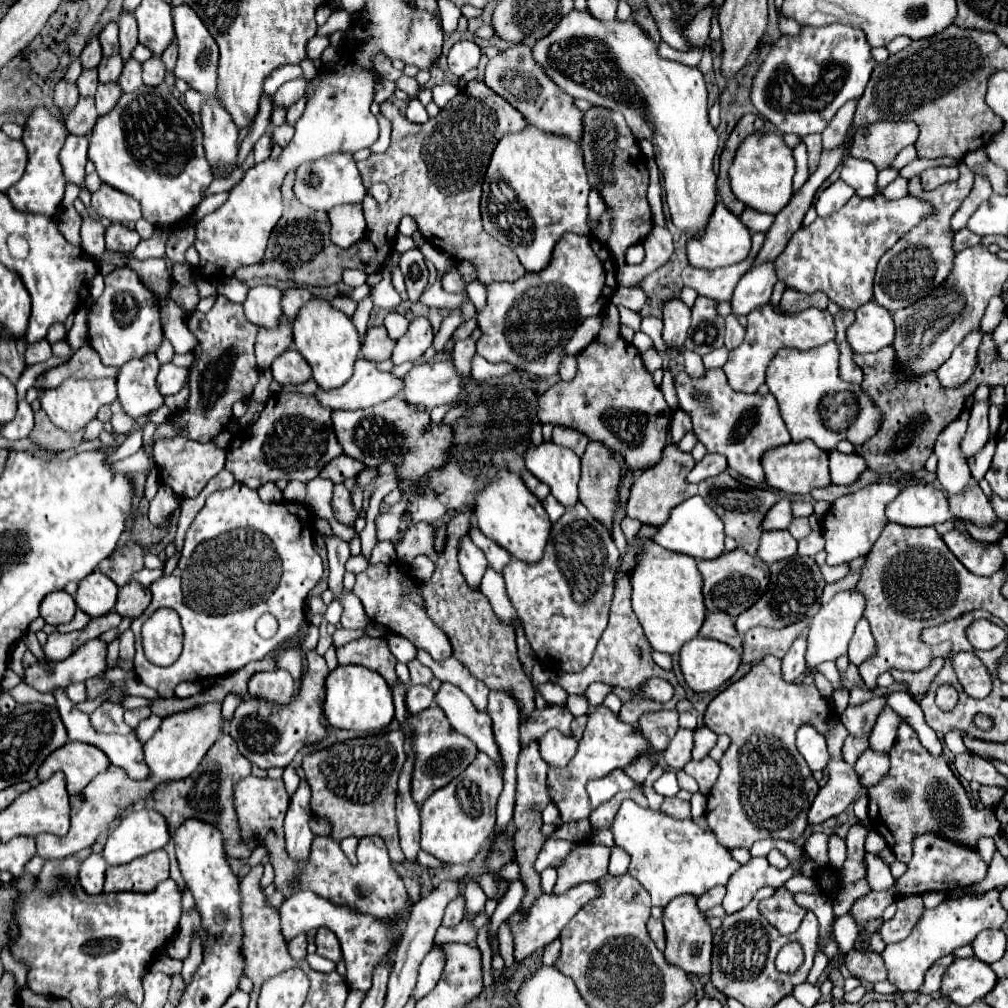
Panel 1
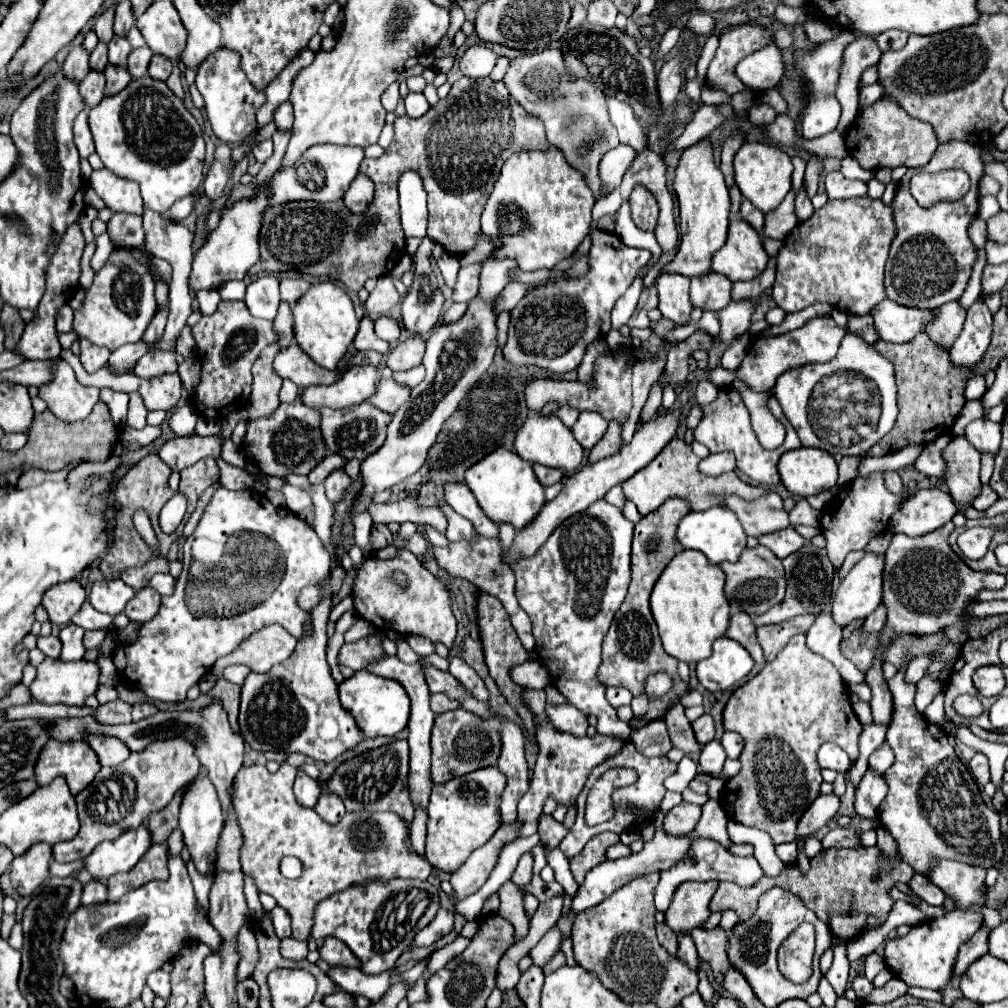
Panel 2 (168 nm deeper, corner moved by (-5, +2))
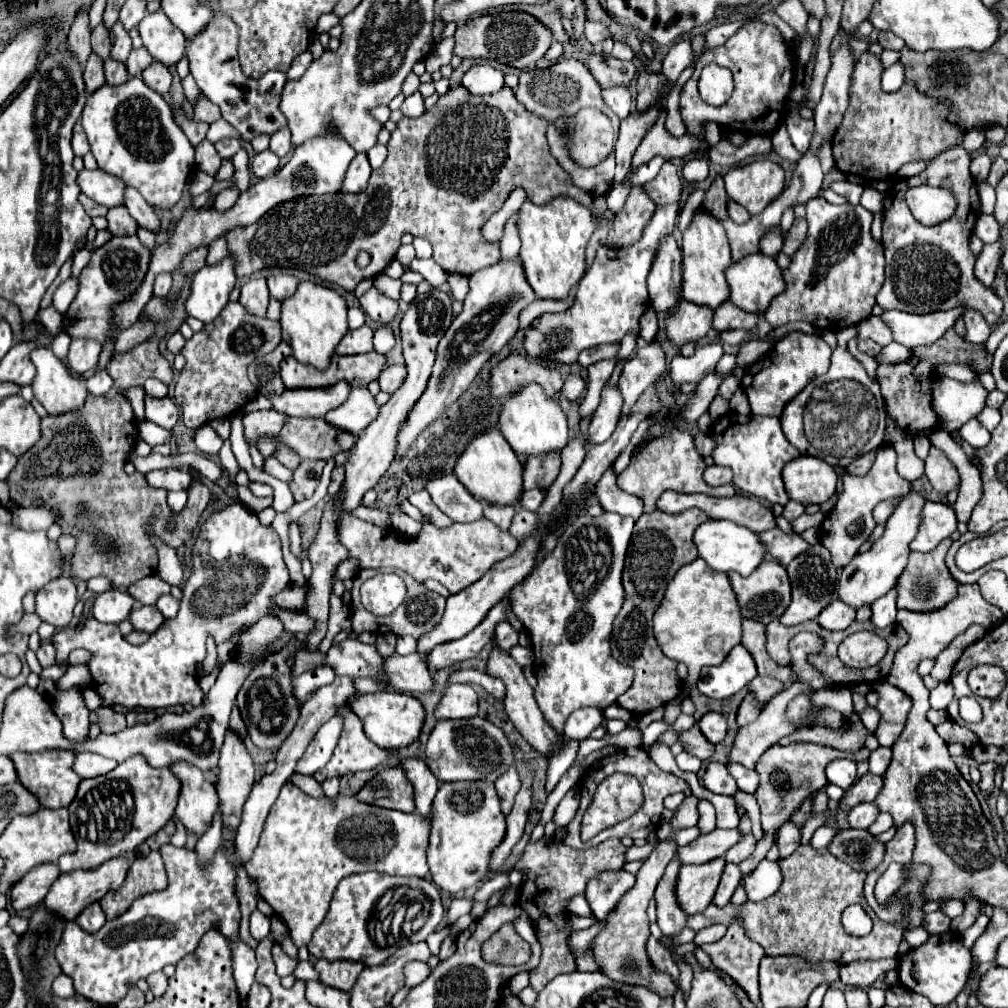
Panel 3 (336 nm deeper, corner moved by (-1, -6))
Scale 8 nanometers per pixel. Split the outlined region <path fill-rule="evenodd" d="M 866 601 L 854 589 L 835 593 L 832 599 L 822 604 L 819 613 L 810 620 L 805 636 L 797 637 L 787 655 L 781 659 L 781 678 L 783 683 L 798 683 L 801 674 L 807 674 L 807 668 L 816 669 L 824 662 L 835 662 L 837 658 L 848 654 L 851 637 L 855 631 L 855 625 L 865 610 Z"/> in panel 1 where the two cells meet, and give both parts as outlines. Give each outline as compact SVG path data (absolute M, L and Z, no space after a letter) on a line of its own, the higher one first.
M854 589L835 593L828 603L822 604L819 613L810 620L808 630L805 632L805 661L807 667L816 669L824 662L830 660L835 662L837 658L848 654L848 647L855 631L855 625L863 617L865 606L865 597Z
M797 637L787 655L781 659L781 678L783 683L798 683L801 674L807 674L805 661L806 637Z

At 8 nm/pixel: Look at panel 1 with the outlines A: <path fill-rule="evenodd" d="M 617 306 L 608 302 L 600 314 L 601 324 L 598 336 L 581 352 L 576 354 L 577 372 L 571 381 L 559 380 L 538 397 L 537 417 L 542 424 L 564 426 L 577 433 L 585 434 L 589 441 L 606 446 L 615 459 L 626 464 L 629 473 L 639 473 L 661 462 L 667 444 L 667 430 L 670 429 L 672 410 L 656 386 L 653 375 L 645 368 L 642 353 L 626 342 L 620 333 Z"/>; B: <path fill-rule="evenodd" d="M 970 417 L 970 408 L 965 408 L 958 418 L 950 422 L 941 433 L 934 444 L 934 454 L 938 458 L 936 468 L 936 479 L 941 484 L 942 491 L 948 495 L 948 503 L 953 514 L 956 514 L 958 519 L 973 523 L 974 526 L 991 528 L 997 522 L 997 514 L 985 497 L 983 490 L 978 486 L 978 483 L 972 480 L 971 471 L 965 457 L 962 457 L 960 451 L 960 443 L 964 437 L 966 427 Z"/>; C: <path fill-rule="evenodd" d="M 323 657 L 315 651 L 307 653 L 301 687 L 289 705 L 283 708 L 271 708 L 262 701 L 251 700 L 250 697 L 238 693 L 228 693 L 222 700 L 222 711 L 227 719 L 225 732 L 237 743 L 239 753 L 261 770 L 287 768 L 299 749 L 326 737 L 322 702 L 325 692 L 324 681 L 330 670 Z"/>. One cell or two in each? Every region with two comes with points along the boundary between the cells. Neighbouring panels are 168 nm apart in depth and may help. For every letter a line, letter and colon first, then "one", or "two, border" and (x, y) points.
A: one
B: two, border (971, 479), (962, 493), (948, 497)
C: two, border (245, 696), (236, 708), (228, 720)

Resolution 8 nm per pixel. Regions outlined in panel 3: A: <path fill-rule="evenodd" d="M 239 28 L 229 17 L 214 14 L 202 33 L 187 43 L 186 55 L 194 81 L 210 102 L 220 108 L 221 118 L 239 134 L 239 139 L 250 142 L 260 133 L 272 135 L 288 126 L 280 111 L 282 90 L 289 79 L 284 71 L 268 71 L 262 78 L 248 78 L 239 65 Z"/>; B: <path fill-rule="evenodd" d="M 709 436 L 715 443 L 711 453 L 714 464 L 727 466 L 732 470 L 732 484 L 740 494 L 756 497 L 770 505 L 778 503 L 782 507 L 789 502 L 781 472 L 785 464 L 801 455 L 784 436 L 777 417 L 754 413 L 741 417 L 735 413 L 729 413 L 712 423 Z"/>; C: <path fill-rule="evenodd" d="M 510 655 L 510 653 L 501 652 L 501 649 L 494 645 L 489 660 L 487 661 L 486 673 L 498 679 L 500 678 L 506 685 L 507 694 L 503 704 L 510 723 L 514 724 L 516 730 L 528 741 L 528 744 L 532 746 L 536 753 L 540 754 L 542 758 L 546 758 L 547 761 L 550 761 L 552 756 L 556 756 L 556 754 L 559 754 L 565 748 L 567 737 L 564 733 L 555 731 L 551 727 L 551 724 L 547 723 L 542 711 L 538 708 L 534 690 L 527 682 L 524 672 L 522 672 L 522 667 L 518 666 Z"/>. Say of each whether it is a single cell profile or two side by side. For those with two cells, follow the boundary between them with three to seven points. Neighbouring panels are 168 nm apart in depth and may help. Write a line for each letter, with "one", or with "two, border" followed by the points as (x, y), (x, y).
A: one
B: one
C: one

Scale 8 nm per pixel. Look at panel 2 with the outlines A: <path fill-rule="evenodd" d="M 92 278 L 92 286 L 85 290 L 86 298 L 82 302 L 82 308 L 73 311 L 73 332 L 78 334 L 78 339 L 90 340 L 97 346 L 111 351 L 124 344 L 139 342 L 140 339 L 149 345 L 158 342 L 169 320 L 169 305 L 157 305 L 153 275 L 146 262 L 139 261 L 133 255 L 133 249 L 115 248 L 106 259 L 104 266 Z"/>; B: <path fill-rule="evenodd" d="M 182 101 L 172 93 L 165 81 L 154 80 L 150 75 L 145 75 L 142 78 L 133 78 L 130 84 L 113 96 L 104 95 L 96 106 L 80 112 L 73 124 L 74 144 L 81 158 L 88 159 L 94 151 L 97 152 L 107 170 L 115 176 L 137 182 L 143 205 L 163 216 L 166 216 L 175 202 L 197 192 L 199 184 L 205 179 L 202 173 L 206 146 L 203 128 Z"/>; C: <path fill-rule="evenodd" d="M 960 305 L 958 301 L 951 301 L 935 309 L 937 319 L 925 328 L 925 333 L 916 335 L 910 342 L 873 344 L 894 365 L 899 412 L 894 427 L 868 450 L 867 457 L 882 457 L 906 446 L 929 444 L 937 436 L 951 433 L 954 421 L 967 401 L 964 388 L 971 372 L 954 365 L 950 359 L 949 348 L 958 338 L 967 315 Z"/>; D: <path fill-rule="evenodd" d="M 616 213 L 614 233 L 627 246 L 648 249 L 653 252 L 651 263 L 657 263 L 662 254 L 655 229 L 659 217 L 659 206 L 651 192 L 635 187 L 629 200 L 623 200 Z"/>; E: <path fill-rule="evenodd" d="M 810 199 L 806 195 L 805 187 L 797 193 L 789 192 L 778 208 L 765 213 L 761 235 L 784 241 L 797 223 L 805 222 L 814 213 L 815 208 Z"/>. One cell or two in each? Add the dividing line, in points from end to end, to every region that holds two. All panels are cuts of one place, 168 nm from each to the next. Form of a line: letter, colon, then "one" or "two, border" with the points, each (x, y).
A: two, border (158, 306), (145, 327), (141, 338)
B: two, border (88, 110), (87, 123), (95, 150)
C: two, border (925, 332), (936, 341), (948, 349)
D: two, border (629, 200), (630, 214), (635, 224), (644, 230), (654, 231)
E: two, border (796, 193), (793, 204), (797, 222)

